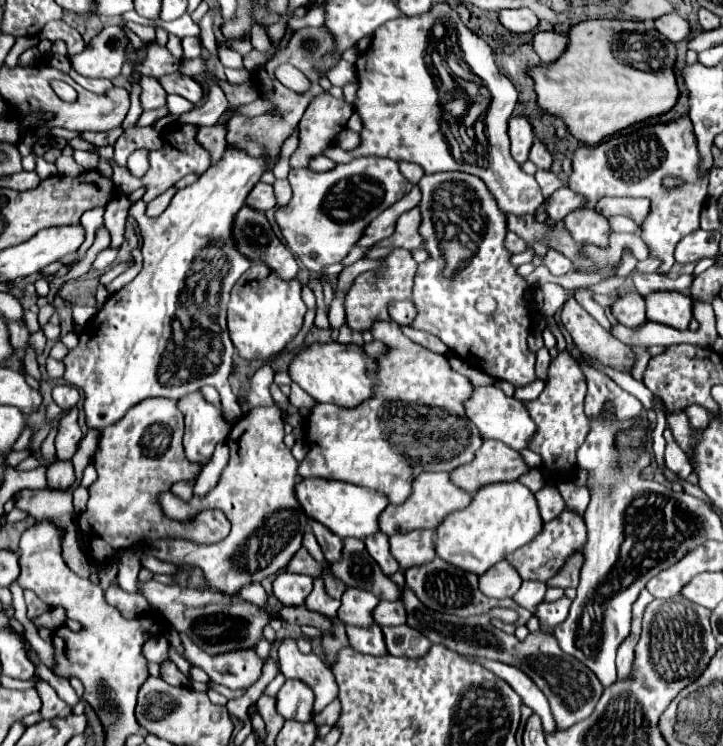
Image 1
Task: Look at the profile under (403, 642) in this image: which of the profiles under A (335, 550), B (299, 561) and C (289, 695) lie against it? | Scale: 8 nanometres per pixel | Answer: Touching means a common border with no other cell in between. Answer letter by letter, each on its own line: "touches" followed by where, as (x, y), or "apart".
A: apart
B: apart
C: apart

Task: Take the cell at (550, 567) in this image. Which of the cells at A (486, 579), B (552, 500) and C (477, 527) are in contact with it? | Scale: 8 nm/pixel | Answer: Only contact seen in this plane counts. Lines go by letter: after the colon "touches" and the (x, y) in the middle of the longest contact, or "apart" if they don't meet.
A: touches (514, 568)
B: touches (555, 517)
C: touches (526, 543)

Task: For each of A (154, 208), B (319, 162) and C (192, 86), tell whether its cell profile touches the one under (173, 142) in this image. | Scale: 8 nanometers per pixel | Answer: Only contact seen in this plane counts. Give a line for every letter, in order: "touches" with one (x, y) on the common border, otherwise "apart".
A: touches (161, 193)
B: apart
C: apart

